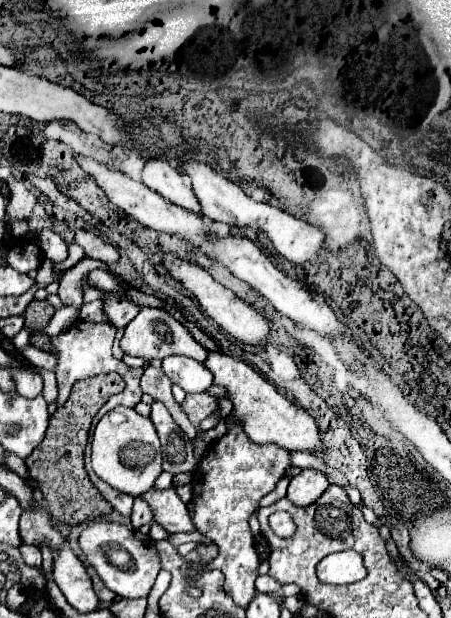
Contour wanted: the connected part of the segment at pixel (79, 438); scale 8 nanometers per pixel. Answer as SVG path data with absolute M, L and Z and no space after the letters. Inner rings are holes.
M102 374L74 384L68 402L50 416L44 442L26 458L30 476L38 482L44 500L48 502L50 516L66 526L78 526L90 518L100 518L112 512L112 506L102 498L102 494L92 486L84 470L84 450L88 440L90 422L96 412L106 404L106 400L124 388L124 380L118 374Z

